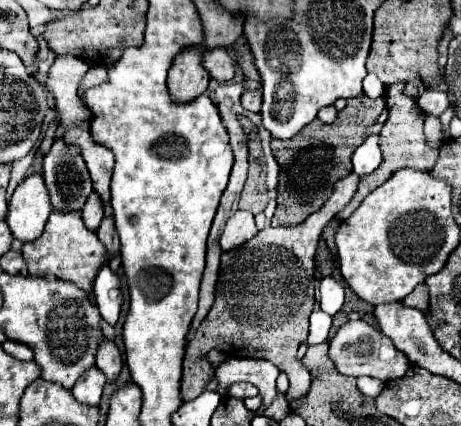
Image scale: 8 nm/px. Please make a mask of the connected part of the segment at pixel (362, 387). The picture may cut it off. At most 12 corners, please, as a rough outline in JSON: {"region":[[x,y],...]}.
{"region":[[358,377],[357,389],[363,395],[377,397],[383,391],[383,381]]}

